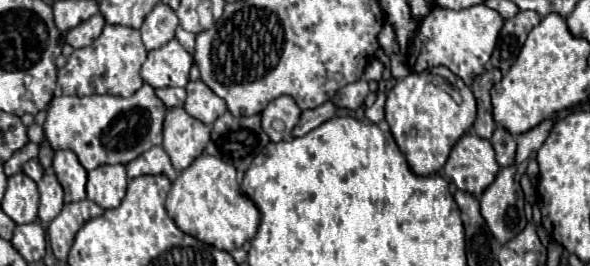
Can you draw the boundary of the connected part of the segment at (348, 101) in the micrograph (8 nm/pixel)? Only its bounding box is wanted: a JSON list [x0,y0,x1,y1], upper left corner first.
[333,80,369,110]

